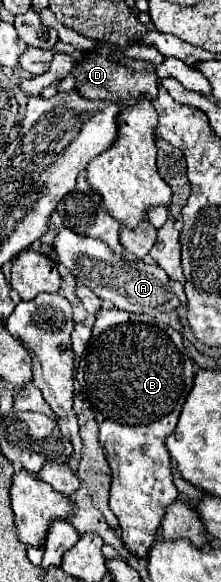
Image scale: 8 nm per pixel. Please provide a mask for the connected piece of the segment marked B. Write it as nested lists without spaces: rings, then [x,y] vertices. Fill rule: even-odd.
[[[100,309],[96,313],[96,323],[92,327],[92,339],[76,367],[76,381],[84,393],[90,409],[100,425],[100,443],[104,455],[112,467],[112,487],[110,487],[110,509],[118,517],[122,529],[122,541],[126,549],[144,559],[158,535],[158,527],[164,519],[166,507],[178,499],[178,489],[172,483],[170,455],[166,449],[166,439],[176,429],[186,395],[194,381],[194,363],[182,343],[182,335],[168,325],[156,323],[150,315],[134,315],[120,309]]]

